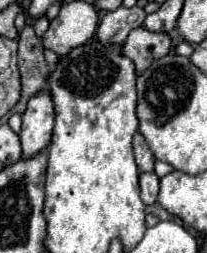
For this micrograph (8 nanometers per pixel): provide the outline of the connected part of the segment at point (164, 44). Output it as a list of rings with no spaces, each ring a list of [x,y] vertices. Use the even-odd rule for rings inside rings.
[[[142,27],[132,29],[126,43],[122,45],[122,55],[126,55],[140,75],[152,61],[168,55],[170,37],[166,33],[150,33]]]

